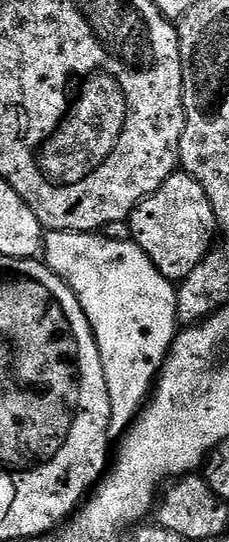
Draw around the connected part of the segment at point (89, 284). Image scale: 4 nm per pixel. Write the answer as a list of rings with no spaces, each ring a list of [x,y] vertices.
[[[48,232],[43,237],[43,247],[72,248],[72,265],[62,272],[68,287],[78,298],[82,310],[96,336],[98,354],[102,358],[102,370],[106,374],[106,390],[110,394],[110,429],[113,433],[127,433],[132,427],[140,409],[148,403],[150,393],[159,377],[161,368],[172,342],[178,335],[176,319],[177,285],[168,280],[146,258],[146,254],[131,239],[116,241],[104,234],[83,232]]]

